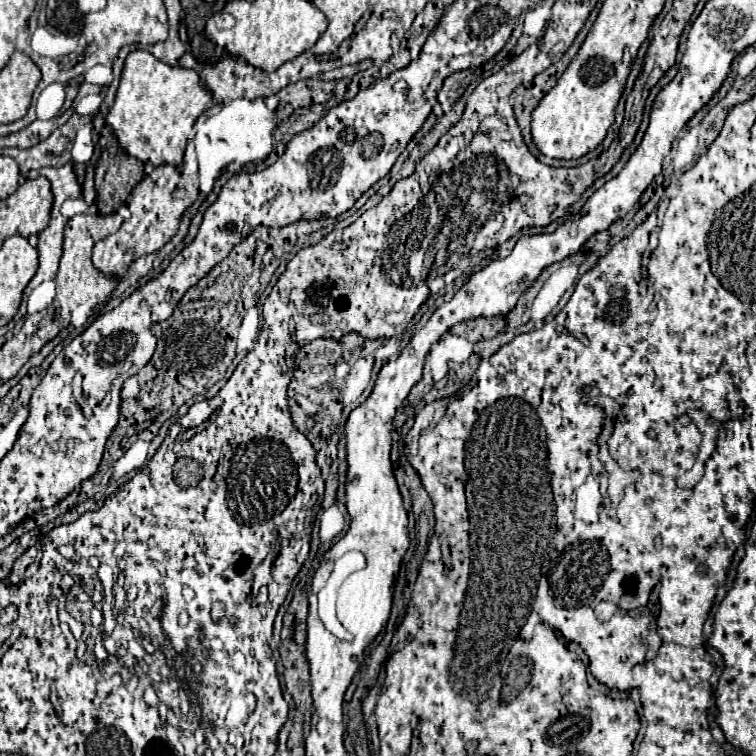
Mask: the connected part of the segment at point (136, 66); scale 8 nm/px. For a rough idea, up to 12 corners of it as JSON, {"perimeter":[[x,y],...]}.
{"perimeter":[[136,49],[106,117],[122,149],[180,165],[212,93]]}

